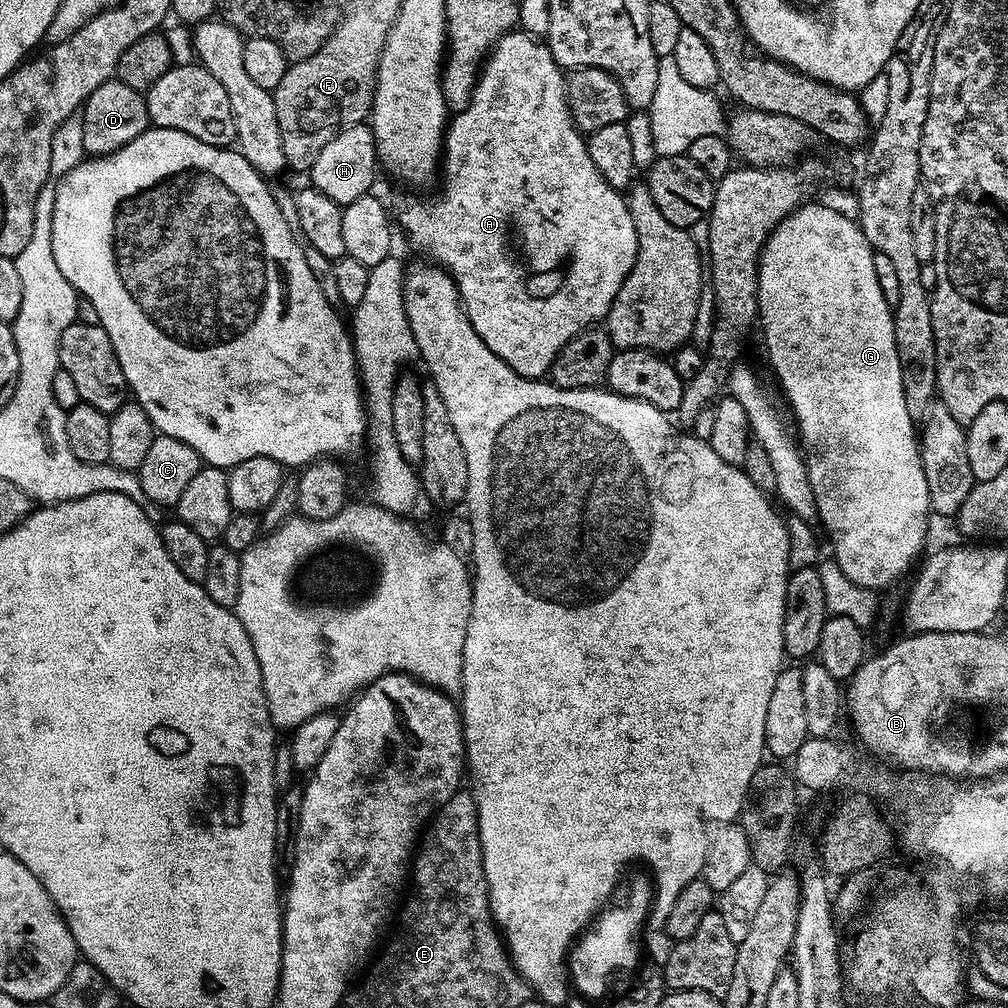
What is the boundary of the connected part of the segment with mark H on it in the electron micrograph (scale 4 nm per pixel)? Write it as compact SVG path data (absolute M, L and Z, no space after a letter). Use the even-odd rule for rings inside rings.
M367 123L352 124L348 128L341 128L338 135L330 138L326 146L322 146L322 154L318 154L310 173L310 184L326 194L326 198L343 206L373 191L372 183L376 180L376 172L378 173L376 139L372 129Z

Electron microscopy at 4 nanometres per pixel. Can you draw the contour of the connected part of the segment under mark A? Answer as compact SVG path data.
M513 30L492 47L481 67L476 89L466 110L455 113L447 125L442 149L442 176L443 172L444 189L440 197L437 200L406 201L400 208L400 228L414 247L429 252L436 259L433 261L451 274L456 289L460 291L464 313L470 318L474 330L478 330L478 338L482 338L482 342L486 342L486 346L490 346L490 350L494 350L494 354L498 354L498 358L502 358L502 362L520 376L543 377L551 369L562 346L569 344L579 332L599 325L607 317L622 282L634 266L638 250L628 201L608 185L602 174L598 174L598 166L594 166L590 158L585 137L572 121L572 111L568 109L565 73L554 62L547 43L524 31Z

